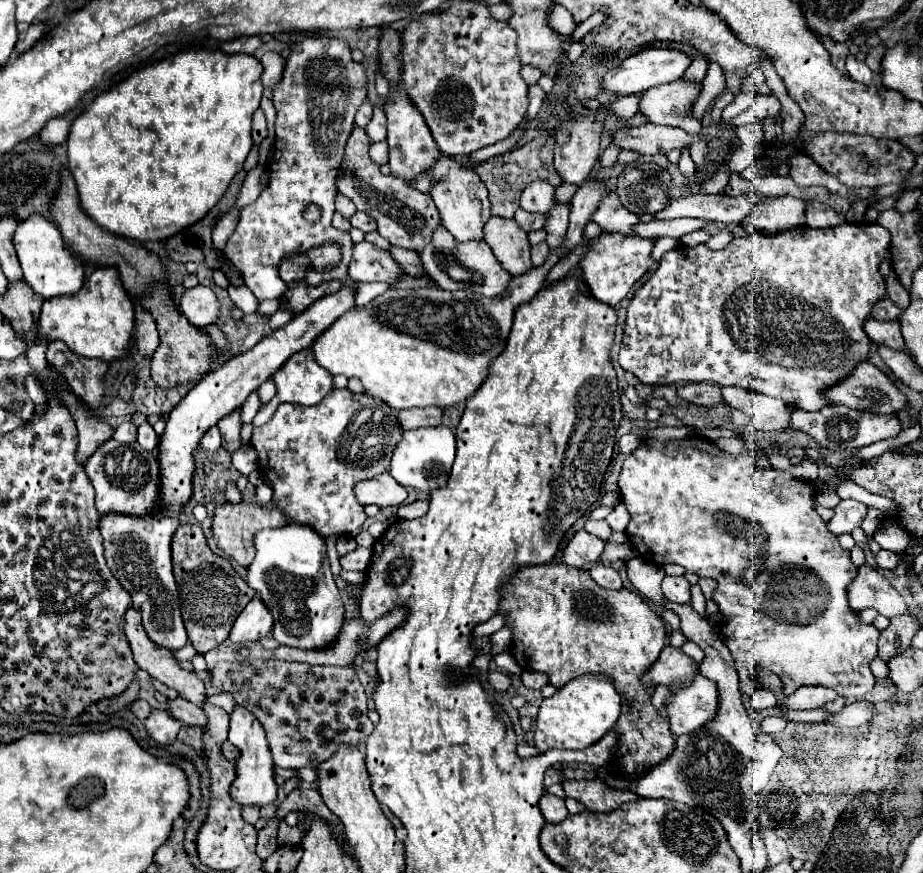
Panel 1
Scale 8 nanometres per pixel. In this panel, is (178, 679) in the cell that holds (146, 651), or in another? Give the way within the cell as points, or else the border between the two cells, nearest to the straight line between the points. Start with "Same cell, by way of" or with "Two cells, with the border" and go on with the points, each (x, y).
Same cell, by way of (160, 665)

